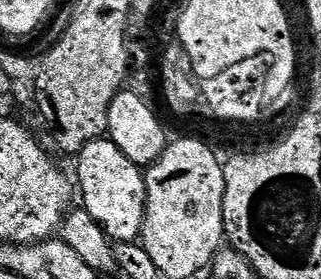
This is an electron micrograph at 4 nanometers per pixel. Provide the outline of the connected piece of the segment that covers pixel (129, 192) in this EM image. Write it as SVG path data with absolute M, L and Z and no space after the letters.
M98 139L87 143L81 148L81 152L76 154L75 161L77 161L77 181L75 177L75 185L81 188L80 204L90 213L91 218L95 219L95 223L101 225L102 231L110 242L136 242L141 236L141 224L145 218L145 175L142 166L137 165L131 159L127 159L127 155L123 155L123 151L119 151L119 147L115 147L115 143L108 139Z

